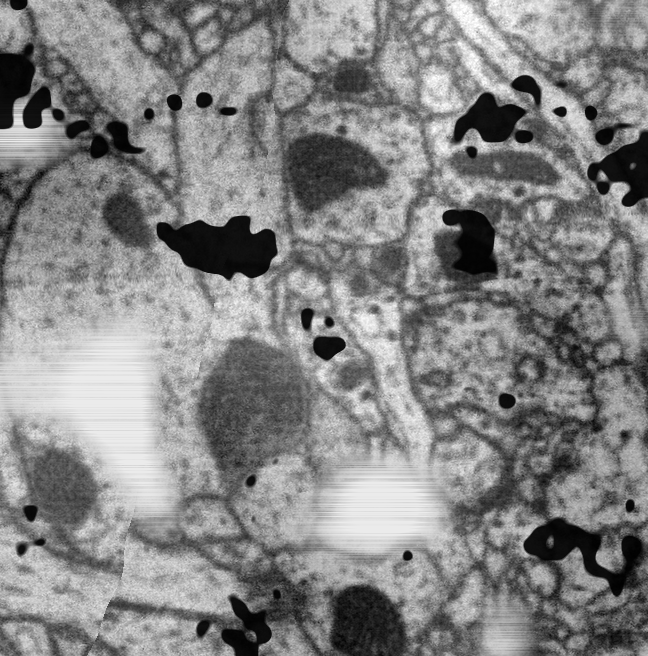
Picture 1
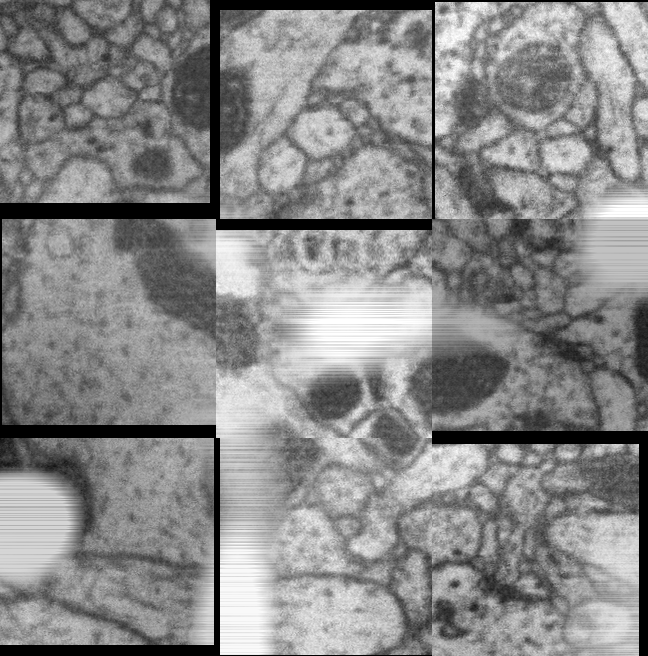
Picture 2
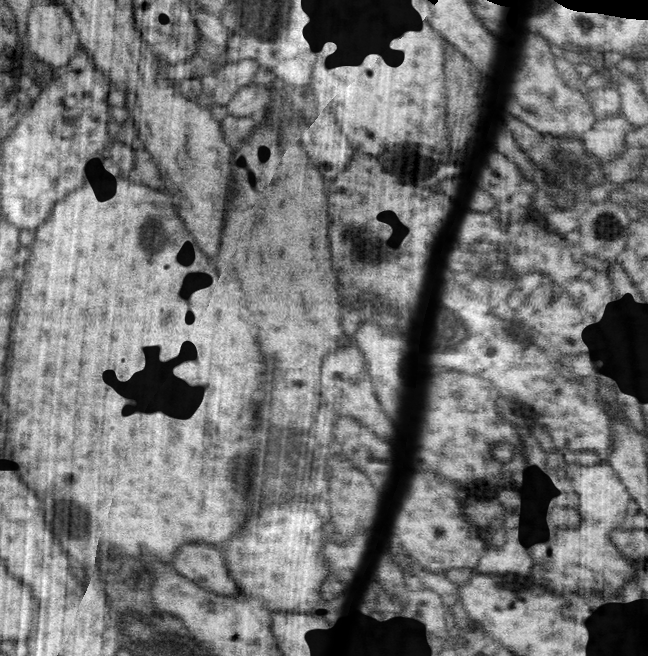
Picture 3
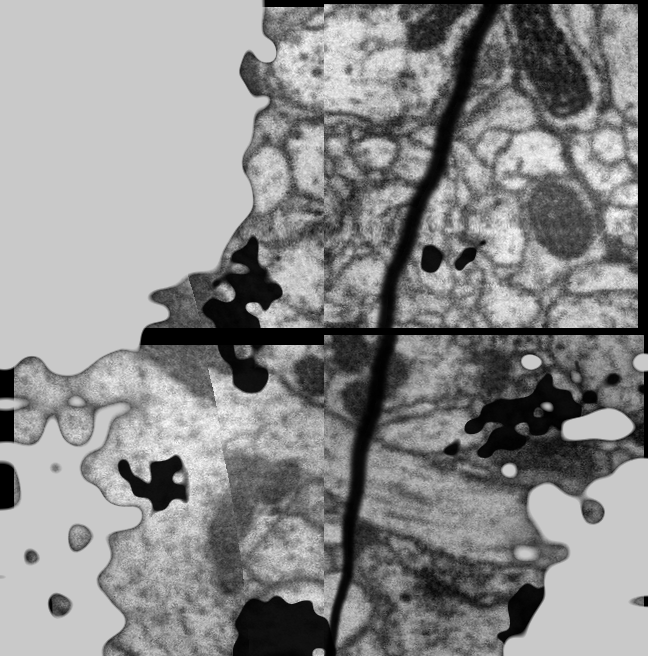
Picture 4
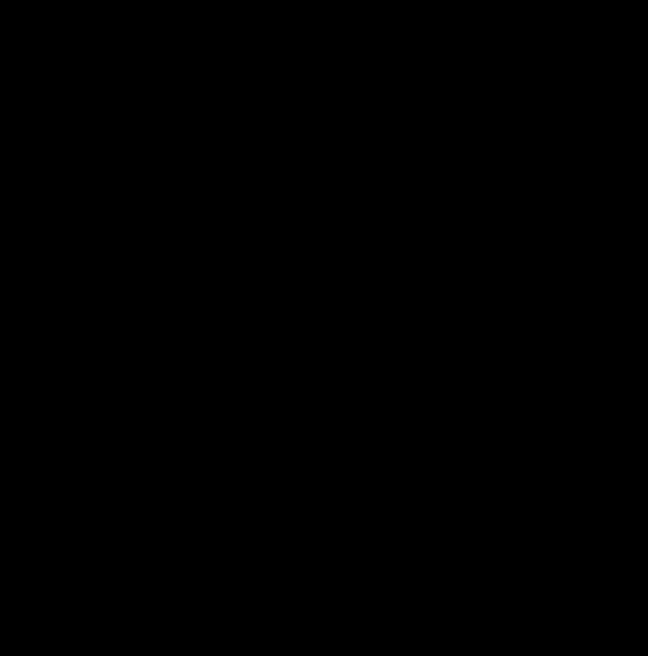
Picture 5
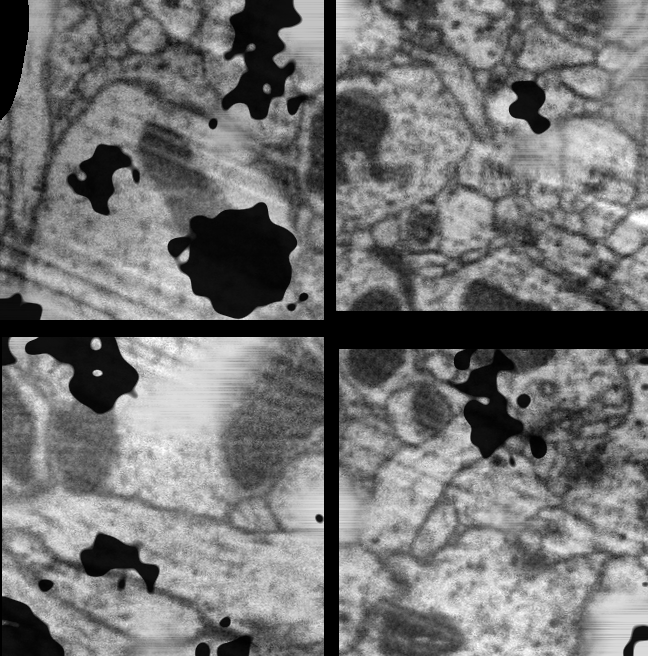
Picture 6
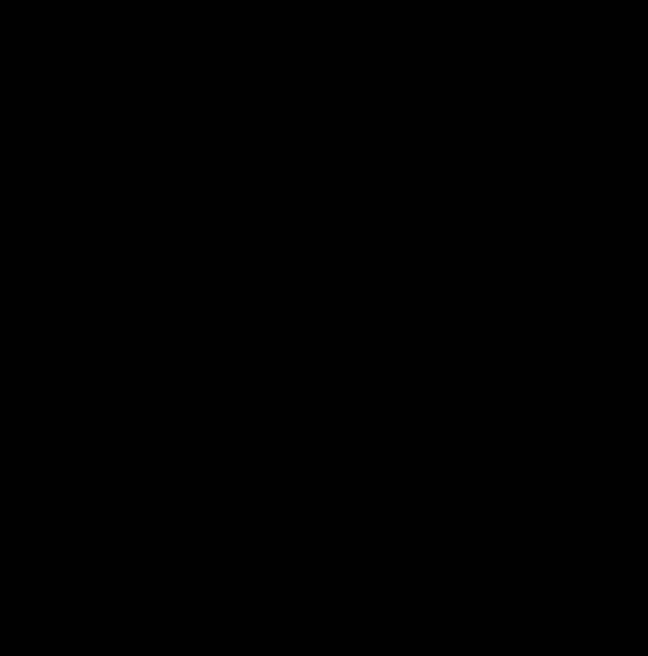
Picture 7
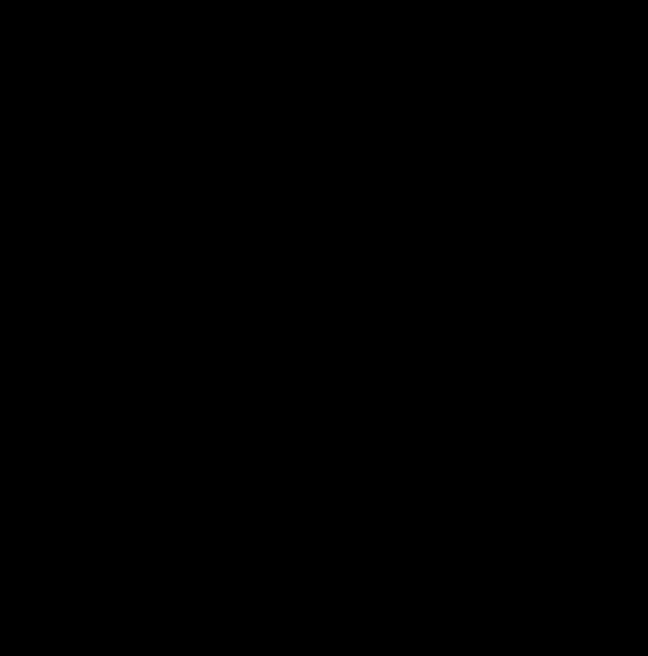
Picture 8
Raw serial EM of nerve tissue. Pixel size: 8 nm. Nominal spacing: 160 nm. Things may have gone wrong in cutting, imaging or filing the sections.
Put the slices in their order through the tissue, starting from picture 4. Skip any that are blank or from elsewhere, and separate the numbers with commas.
4, 2, 6, 1, 3

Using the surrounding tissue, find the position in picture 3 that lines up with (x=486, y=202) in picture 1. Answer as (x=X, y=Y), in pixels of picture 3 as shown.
(x=474, y=281)

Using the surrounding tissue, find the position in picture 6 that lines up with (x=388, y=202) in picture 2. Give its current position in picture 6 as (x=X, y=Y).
(x=426, y=124)

